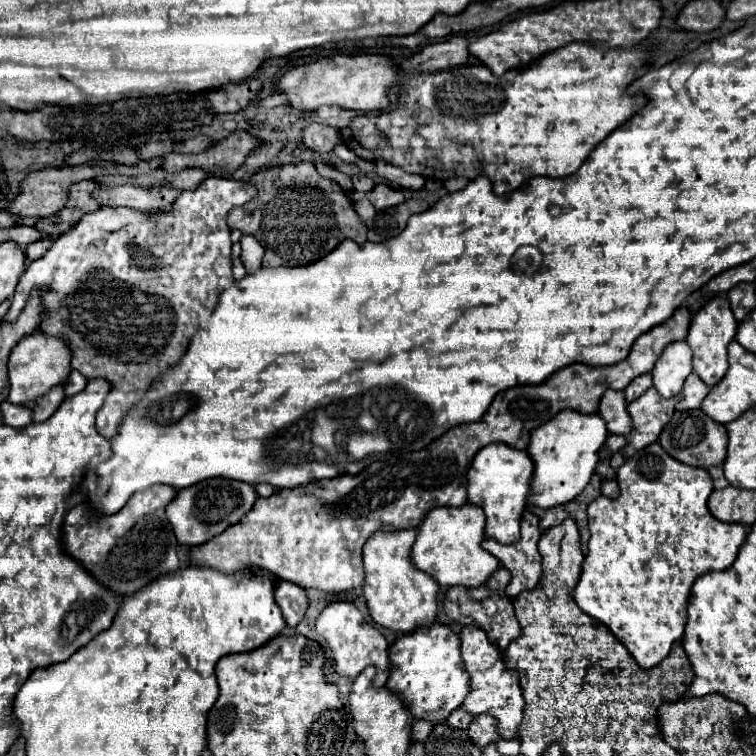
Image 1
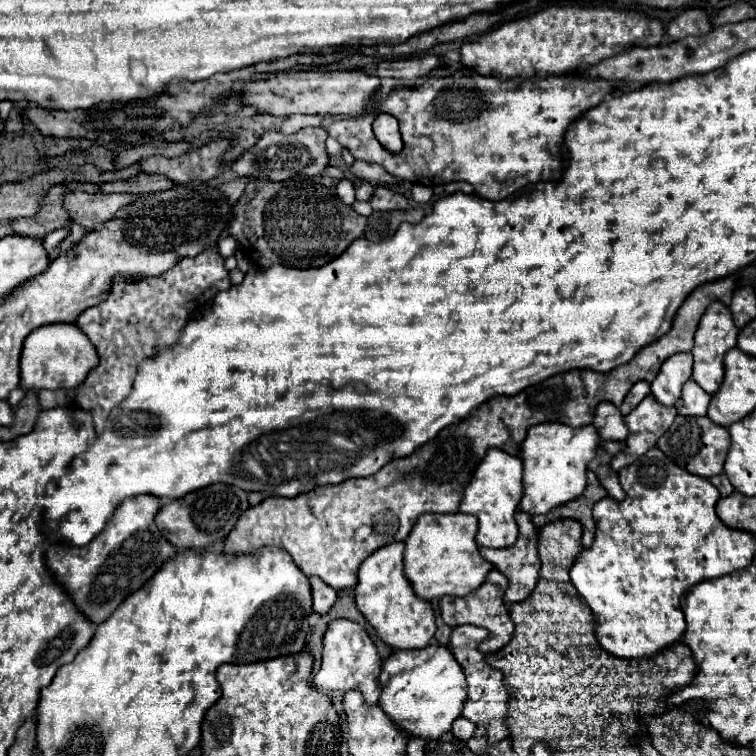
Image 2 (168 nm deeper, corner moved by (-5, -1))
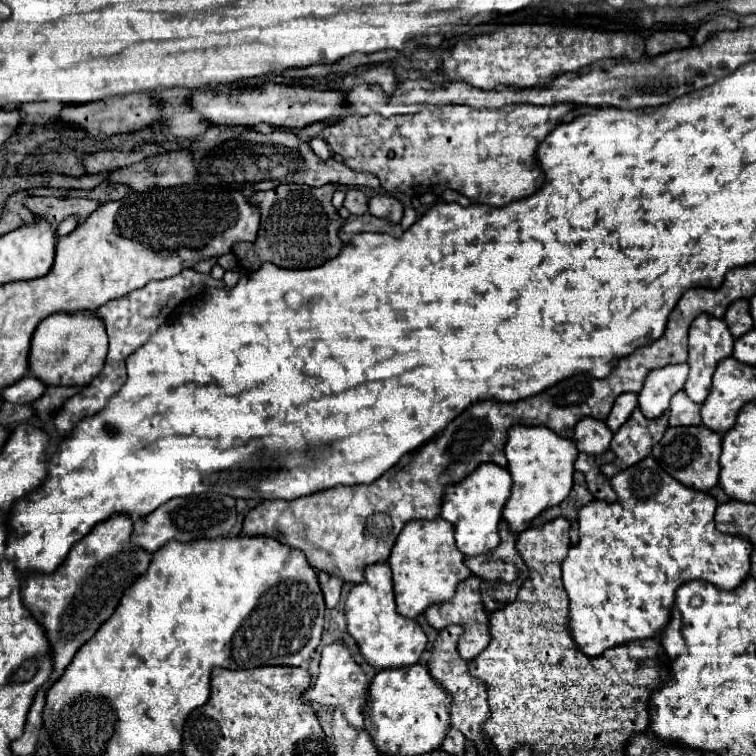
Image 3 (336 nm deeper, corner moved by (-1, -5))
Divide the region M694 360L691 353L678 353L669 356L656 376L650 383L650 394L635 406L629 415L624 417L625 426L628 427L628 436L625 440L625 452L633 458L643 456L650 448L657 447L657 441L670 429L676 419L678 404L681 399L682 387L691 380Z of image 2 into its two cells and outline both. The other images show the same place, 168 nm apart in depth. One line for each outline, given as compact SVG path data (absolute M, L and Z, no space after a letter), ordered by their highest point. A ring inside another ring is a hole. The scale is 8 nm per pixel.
M678 353L669 356L656 376L655 380L650 383L650 395L654 396L656 402L663 406L678 406L681 399L682 387L691 380L693 373L694 360L691 353Z
M650 394L624 417L628 427L625 452L633 458L643 456L650 448L657 447L657 441L670 429L676 419L678 406L663 406Z

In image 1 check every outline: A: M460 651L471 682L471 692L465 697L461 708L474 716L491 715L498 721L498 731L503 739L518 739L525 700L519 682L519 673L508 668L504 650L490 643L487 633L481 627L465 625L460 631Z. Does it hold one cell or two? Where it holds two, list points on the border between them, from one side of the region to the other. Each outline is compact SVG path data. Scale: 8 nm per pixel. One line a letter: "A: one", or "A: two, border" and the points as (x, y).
A: one

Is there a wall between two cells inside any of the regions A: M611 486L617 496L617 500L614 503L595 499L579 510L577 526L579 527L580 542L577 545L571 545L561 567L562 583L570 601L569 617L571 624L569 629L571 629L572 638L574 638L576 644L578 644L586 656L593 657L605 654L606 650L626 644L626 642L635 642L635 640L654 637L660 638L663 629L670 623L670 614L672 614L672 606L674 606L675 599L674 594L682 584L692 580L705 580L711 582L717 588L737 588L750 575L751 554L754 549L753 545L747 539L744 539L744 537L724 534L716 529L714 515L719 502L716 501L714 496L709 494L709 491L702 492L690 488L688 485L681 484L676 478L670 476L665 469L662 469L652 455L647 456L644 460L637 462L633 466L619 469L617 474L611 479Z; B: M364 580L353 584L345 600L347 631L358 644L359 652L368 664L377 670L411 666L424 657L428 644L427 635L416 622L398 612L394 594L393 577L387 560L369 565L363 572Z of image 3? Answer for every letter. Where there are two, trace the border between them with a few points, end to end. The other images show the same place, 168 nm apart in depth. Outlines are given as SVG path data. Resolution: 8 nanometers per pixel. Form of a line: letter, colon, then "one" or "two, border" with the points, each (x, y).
A: one
B: one

